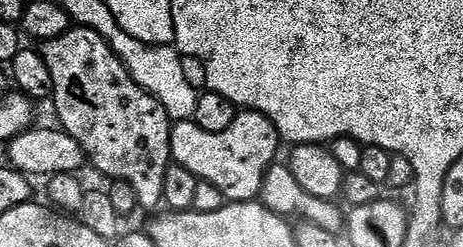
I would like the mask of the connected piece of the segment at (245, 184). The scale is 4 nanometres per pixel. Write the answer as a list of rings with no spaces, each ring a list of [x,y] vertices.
[[[254,109],[238,112],[235,123],[231,123],[227,131],[203,131],[203,127],[199,127],[192,119],[176,122],[169,131],[172,160],[187,167],[187,171],[191,171],[198,181],[219,187],[229,203],[257,201],[260,198],[265,173],[278,160],[277,148],[282,148],[282,145],[271,119]]]

